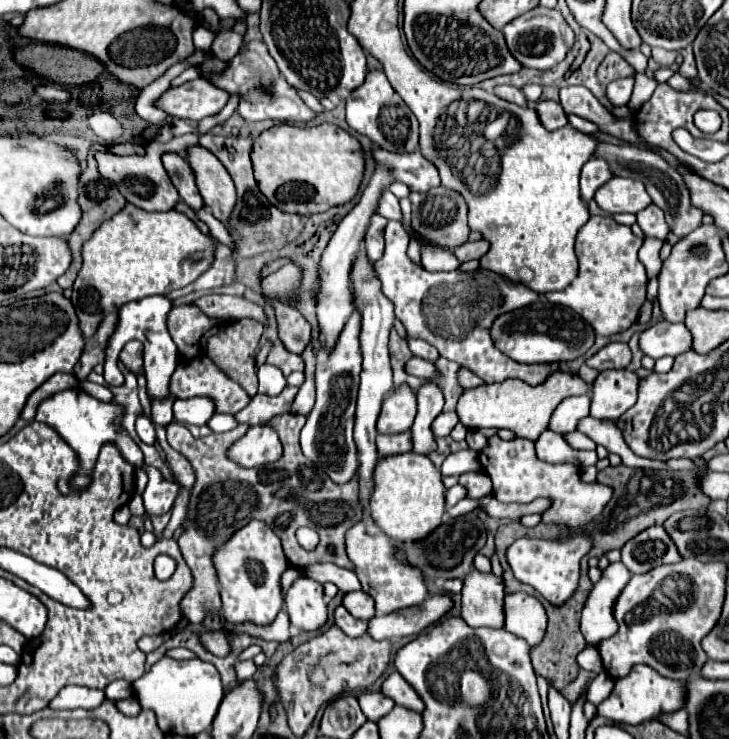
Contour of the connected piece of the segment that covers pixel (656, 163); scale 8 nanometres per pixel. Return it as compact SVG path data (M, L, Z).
M599 144L597 152L593 156L607 158L615 176L643 180L653 202L665 212L665 220L677 238L685 238L689 232L693 232L695 228L701 226L701 218L705 216L705 212L701 212L701 208L691 204L691 194L689 194L689 188L685 186L683 176L675 168L669 168L669 164L665 164L665 160L661 160L661 156L657 156L655 152L645 152L645 150L639 150L633 146Z

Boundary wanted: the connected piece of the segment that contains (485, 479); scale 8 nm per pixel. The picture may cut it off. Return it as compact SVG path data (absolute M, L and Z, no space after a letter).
M465 472L459 476L459 484L469 490L469 498L483 498L491 494L491 480L485 472Z

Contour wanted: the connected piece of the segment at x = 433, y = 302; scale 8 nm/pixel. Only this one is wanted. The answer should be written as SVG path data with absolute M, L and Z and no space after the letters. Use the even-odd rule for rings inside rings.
M391 220L385 228L385 254L373 262L373 270L381 280L381 292L393 302L395 316L403 322L409 338L429 342L443 358L469 368L485 382L519 378L537 386L549 378L549 372L561 370L559 364L519 364L509 360L509 356L497 352L489 336L495 316L537 302L537 292L483 268L475 272L427 272L407 256L407 244L409 234L399 222Z

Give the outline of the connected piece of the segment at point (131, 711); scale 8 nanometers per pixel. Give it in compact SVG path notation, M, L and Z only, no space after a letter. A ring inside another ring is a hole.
M135 696L127 698L127 700L119 700L117 702L117 708L125 714L125 716L139 716L141 714L141 704Z

